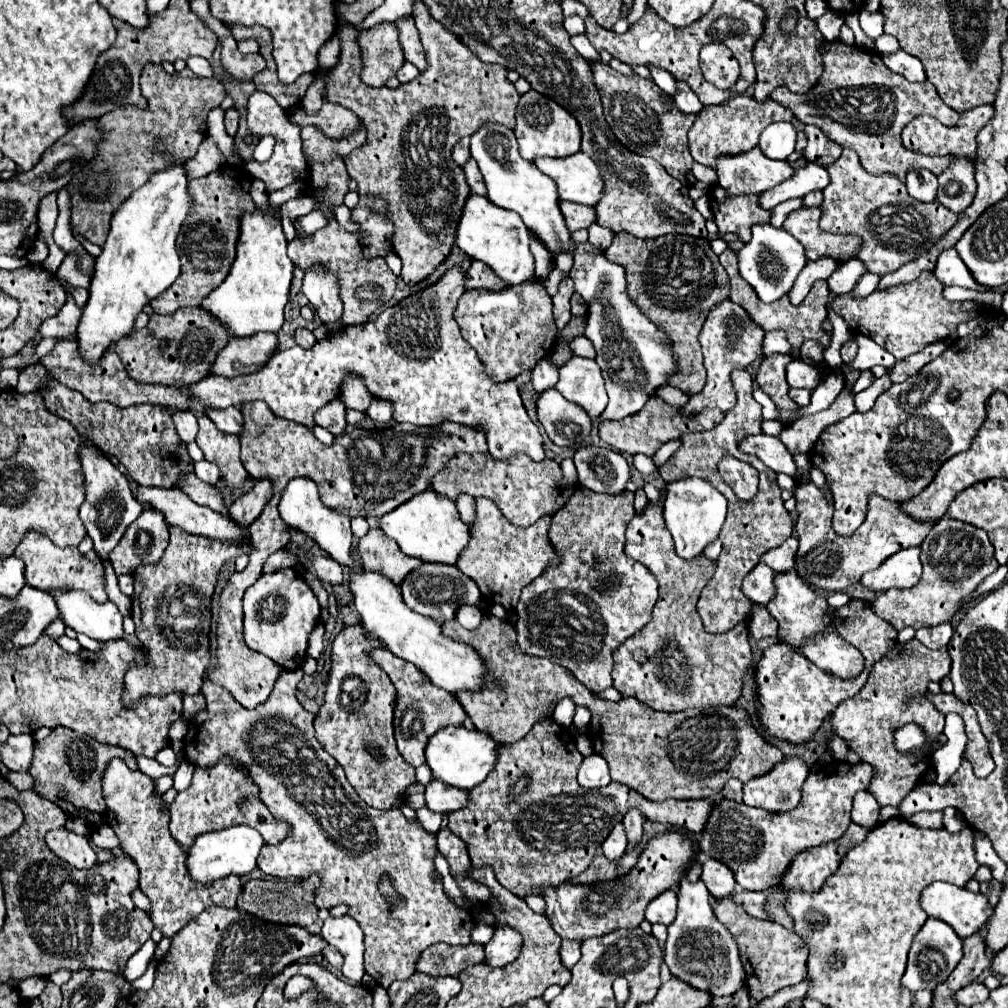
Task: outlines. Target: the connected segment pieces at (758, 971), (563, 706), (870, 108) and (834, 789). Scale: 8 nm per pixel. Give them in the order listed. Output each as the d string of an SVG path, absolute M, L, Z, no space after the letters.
M730 896L724 898L724 900L718 900L718 906L716 906L714 912L716 912L716 918L738 940L738 950L740 950L742 964L760 982L760 984L756 984L756 988L750 988L750 996L754 1000L768 998L776 990L786 988L786 986L792 986L792 984L798 984L798 982L804 980L804 976L806 976L806 956L808 956L808 950L806 950L804 942L794 932L782 928L776 922L752 918L750 914L744 912L742 906L736 906L736 903L732 902Z
M564 698L555 707L552 719L563 728L569 728L573 722L576 705L570 698Z
M834 40L824 42L820 50L824 56L824 74L810 94L794 94L786 86L778 86L770 98L790 108L800 122L814 124L840 146L852 148L860 156L860 164L872 174L890 172L904 182L910 168L924 166L940 176L948 164L956 160L956 156L926 156L922 152L910 152L902 144L902 128L918 116L934 116L946 126L958 122L958 112L942 102L930 82L908 82L904 76L890 72L876 50L866 52L866 48L858 48L856 44L848 46L842 40Z
M830 760L830 762L826 762L826 766L820 766L818 772L812 772L806 778L804 796L802 796L798 808L792 810L792 812L786 812L786 814L772 814L772 812L766 812L766 810L760 810L760 808L750 808L744 802L720 798L720 800L714 802L712 812L706 820L706 826L700 834L700 842L698 842L700 852L704 852L706 856L726 864L734 872L740 888L744 888L744 890L766 890L766 888L770 888L778 882L778 878L784 874L784 870L788 868L788 864L792 862L792 858L800 850L838 840L846 832L846 828L852 822L850 820L852 798L854 798L856 792L868 790L872 778L874 778L874 768L866 762L848 764L848 762L840 762L840 760Z

